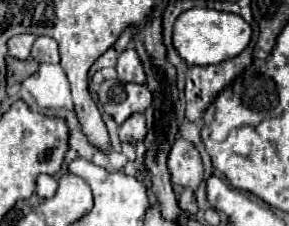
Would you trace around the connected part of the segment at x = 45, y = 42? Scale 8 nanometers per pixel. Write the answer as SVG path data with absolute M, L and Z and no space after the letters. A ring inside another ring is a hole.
M47 35L37 37L31 49L31 57L39 63L59 63L59 49L57 49L55 39Z

